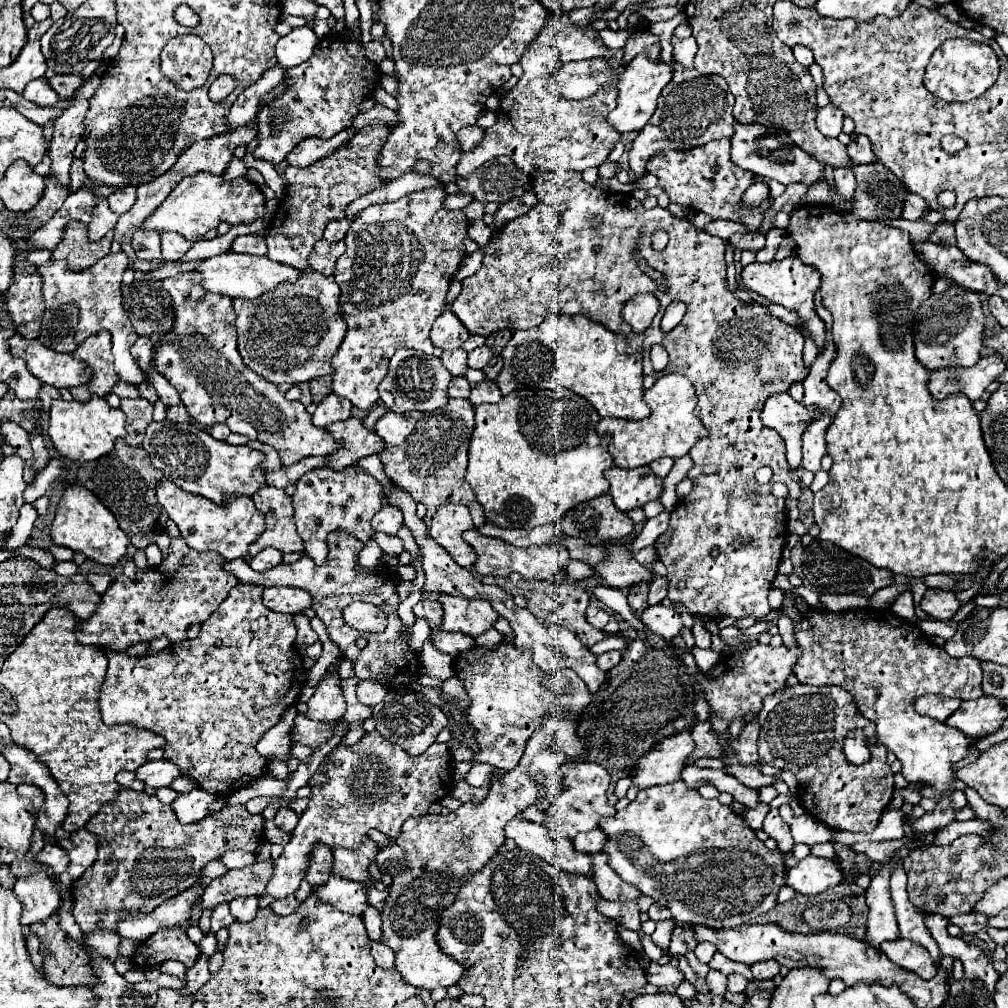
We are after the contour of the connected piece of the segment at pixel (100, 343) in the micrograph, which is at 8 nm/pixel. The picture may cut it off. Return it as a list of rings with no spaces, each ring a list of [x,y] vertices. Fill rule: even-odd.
[[[100,331],[92,337],[86,339],[86,343],[78,345],[76,353],[72,353],[76,359],[86,361],[94,375],[92,381],[88,385],[80,385],[80,387],[72,387],[70,393],[76,401],[88,401],[92,395],[98,397],[106,397],[114,383],[118,381],[118,375],[114,371],[114,357],[112,357],[112,343],[110,343],[110,333],[108,331]]]

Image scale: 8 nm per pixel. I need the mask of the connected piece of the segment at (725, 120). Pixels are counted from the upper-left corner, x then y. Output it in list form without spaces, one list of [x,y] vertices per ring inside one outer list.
[[[681,12],[668,21],[652,23],[649,27],[649,31],[660,39],[662,61],[672,65],[676,71],[674,79],[662,89],[654,115],[650,117],[646,127],[638,133],[628,153],[630,169],[634,171],[636,179],[648,175],[646,163],[660,151],[686,151],[690,147],[700,147],[712,139],[734,135],[734,123],[736,123],[732,115],[734,95],[730,93],[726,81],[718,75],[702,75],[696,69],[686,69],[674,60],[671,37],[673,30],[685,21],[686,15]]]

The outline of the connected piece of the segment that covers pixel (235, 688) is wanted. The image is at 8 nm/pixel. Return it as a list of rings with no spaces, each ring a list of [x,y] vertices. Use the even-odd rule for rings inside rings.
[[[238,583],[228,599],[214,611],[214,615],[210,615],[210,619],[206,619],[202,623],[202,631],[200,631],[200,637],[196,639],[186,639],[186,643],[174,643],[174,645],[168,645],[164,651],[166,653],[158,653],[158,655],[144,655],[144,657],[130,657],[126,653],[106,653],[108,655],[108,675],[106,675],[106,681],[102,683],[100,687],[100,697],[98,697],[98,705],[100,705],[100,713],[102,713],[102,721],[106,725],[118,725],[120,719],[124,723],[132,723],[132,725],[138,725],[138,727],[154,727],[156,733],[164,735],[166,739],[166,745],[162,747],[164,751],[164,759],[172,761],[174,765],[178,765],[180,773],[184,777],[190,777],[194,779],[200,789],[204,791],[210,791],[210,793],[216,793],[218,797],[226,797],[246,785],[250,785],[254,779],[262,777],[266,773],[266,765],[268,765],[268,759],[262,757],[258,751],[256,751],[256,743],[262,739],[262,735],[274,727],[282,713],[292,707],[296,701],[298,701],[298,695],[300,695],[300,689],[306,685],[306,671],[304,671],[304,665],[302,665],[302,655],[294,649],[294,637],[296,637],[296,627],[294,627],[294,621],[290,615],[284,615],[284,613],[274,613],[274,611],[268,611],[264,605],[262,605],[262,587],[256,587],[256,585],[242,585]]]

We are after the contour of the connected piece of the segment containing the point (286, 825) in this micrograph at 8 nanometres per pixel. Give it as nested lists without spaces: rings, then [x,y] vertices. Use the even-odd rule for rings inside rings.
[[[282,807],[282,809],[278,809],[278,813],[276,813],[276,817],[274,817],[274,823],[276,823],[278,829],[282,829],[282,831],[286,831],[286,833],[292,833],[294,827],[298,825],[298,819],[300,819],[300,817],[298,817],[294,811],[290,811],[288,807]]]

